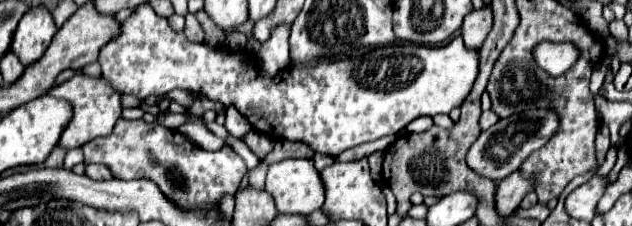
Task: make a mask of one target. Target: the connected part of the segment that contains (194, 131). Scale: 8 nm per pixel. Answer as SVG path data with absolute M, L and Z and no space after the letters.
M186 109L184 115L186 115L186 123L180 125L178 131L184 133L192 143L200 145L200 147L206 149L206 151L216 151L216 149L220 149L220 147L224 145L224 141L218 139L218 137L206 127L206 121L204 121L202 115L194 115L194 113L190 113L190 109Z

